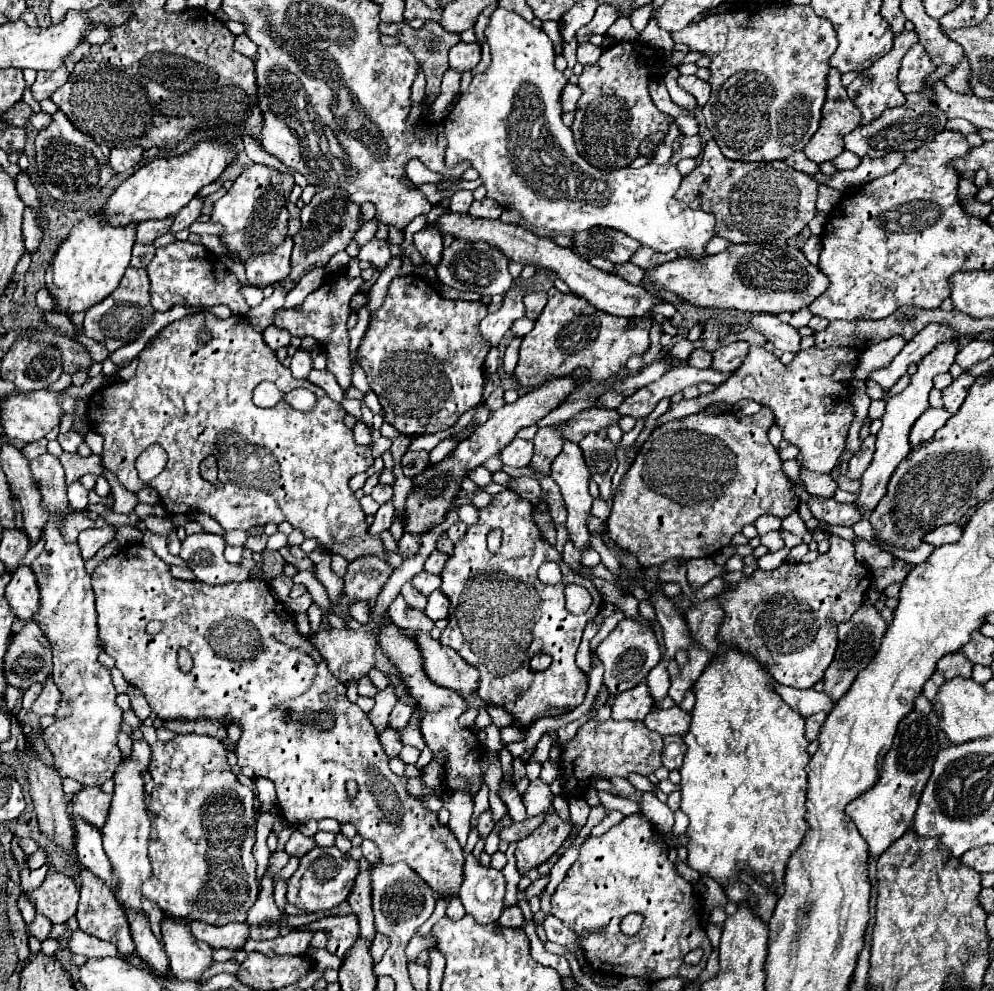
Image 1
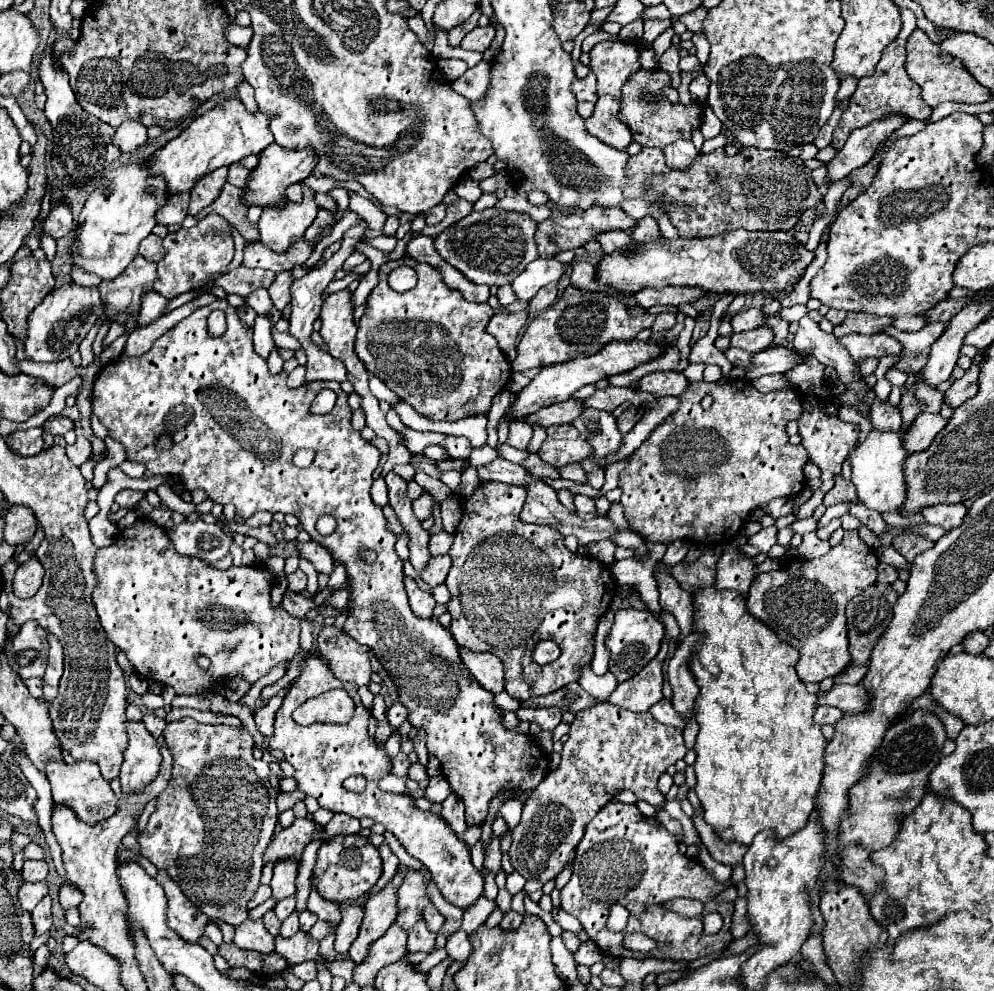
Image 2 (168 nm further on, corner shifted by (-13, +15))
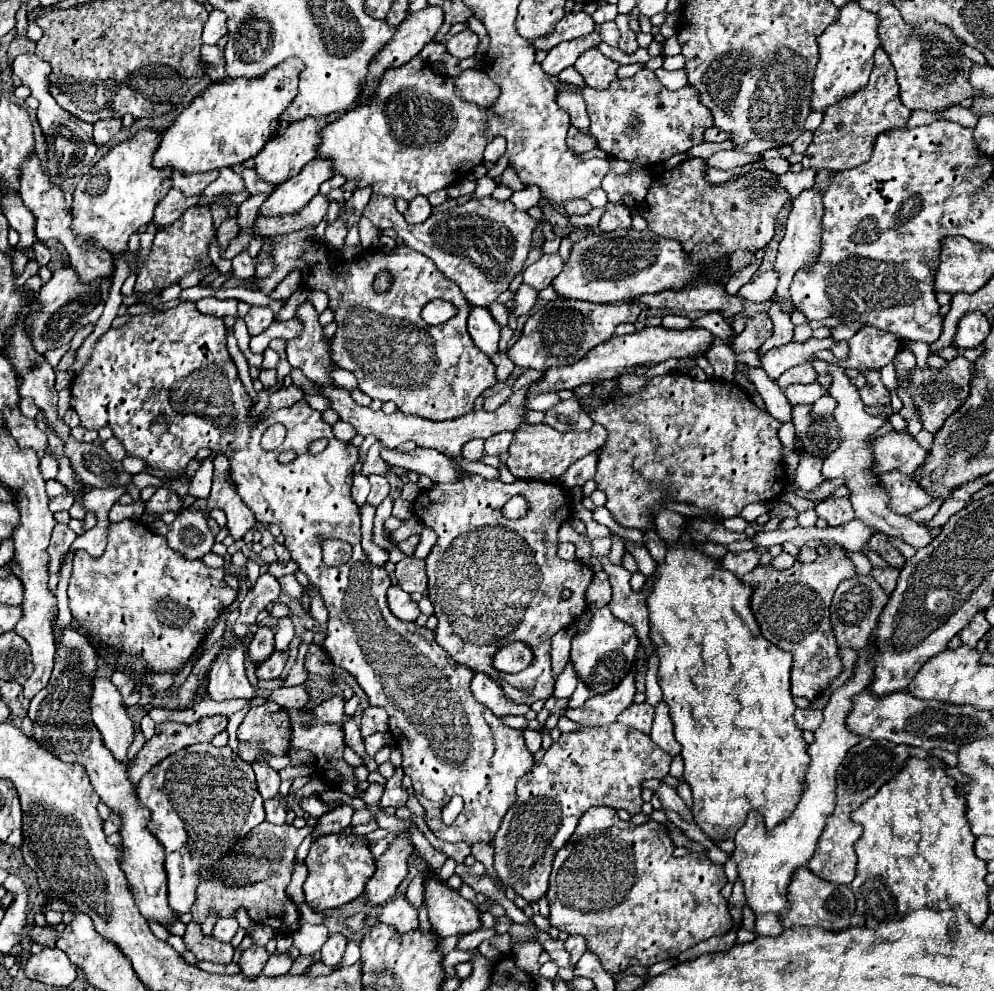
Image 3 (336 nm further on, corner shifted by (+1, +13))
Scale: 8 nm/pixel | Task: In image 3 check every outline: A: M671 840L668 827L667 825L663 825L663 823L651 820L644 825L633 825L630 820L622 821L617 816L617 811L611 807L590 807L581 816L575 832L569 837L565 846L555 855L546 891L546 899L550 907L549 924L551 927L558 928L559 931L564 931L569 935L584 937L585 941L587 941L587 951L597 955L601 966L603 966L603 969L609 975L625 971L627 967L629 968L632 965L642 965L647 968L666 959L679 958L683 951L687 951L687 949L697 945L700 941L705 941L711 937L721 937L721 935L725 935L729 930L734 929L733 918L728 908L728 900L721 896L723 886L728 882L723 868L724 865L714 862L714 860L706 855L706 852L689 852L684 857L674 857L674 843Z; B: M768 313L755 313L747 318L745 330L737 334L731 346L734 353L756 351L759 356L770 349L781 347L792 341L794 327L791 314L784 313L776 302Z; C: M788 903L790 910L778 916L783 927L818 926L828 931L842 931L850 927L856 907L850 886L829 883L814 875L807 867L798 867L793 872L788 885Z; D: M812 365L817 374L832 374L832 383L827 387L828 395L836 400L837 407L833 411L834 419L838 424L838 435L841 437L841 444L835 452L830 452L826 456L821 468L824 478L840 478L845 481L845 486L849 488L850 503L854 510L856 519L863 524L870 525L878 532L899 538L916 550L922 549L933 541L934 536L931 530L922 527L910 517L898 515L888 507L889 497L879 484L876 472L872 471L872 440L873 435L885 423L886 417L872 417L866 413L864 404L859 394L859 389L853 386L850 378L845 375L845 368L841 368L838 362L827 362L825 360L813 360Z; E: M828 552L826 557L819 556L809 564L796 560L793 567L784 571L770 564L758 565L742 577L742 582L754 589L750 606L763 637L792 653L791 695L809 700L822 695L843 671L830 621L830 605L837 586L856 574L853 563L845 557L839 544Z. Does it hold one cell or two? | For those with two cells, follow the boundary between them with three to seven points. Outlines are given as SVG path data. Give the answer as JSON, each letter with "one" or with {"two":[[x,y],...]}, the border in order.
{"A":"one","B":{"two":[[768,313],[772,322],[771,333],[757,351]]},"C":"one","D":"one","E":"one"}

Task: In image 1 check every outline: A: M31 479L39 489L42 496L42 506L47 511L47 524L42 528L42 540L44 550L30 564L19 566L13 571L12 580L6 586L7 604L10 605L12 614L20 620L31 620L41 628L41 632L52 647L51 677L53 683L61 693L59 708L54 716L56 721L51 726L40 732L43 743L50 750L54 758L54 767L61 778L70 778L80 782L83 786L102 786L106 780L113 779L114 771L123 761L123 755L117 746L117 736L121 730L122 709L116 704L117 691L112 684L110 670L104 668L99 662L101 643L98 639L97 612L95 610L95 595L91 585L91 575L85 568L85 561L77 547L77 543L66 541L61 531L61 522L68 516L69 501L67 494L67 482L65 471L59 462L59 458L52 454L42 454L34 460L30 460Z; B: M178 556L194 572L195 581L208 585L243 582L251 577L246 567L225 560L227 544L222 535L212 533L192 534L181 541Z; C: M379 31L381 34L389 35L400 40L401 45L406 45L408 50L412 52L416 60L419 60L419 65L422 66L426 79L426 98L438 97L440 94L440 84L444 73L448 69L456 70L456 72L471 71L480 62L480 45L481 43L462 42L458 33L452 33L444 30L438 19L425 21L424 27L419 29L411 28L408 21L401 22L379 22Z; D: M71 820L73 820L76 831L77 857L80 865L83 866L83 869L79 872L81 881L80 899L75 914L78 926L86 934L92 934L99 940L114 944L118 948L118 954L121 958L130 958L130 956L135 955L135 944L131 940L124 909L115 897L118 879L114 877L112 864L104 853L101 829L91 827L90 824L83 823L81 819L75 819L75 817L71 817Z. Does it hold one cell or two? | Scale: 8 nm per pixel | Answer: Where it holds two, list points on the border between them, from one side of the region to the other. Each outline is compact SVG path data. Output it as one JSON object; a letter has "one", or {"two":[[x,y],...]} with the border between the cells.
{"A":{"two":[[29,566],[39,595],[38,607],[30,619]]},"B":"one","C":{"two":[[460,41],[449,50],[448,65],[450,68]]},"D":{"two":[[83,868],[85,867],[90,871],[114,895]]}}

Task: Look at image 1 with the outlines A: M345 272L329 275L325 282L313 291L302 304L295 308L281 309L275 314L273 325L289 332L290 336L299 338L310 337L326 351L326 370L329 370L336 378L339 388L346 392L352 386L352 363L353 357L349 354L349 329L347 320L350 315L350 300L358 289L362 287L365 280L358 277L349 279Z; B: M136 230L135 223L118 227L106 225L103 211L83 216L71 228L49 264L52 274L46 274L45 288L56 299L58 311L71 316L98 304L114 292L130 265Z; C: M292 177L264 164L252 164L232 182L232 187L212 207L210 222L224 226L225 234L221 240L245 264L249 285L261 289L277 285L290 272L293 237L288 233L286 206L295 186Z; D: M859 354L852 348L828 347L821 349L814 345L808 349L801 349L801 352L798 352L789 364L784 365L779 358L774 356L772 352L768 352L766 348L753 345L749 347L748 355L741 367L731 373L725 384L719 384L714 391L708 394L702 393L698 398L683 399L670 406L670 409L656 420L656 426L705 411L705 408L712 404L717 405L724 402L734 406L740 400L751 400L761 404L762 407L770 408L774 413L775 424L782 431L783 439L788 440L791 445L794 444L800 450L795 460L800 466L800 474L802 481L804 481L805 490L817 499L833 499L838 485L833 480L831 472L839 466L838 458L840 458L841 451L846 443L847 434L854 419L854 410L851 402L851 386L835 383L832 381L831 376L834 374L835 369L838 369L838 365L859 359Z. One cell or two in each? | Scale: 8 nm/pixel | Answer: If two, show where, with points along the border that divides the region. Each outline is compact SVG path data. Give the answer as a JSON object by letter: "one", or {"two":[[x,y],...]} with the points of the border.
{"A":"one","B":"one","C":{"two":[[288,235],[279,244],[275,244],[264,252],[251,254],[244,263]]},"D":{"two":[[800,469],[804,468],[811,471],[830,473]]}}

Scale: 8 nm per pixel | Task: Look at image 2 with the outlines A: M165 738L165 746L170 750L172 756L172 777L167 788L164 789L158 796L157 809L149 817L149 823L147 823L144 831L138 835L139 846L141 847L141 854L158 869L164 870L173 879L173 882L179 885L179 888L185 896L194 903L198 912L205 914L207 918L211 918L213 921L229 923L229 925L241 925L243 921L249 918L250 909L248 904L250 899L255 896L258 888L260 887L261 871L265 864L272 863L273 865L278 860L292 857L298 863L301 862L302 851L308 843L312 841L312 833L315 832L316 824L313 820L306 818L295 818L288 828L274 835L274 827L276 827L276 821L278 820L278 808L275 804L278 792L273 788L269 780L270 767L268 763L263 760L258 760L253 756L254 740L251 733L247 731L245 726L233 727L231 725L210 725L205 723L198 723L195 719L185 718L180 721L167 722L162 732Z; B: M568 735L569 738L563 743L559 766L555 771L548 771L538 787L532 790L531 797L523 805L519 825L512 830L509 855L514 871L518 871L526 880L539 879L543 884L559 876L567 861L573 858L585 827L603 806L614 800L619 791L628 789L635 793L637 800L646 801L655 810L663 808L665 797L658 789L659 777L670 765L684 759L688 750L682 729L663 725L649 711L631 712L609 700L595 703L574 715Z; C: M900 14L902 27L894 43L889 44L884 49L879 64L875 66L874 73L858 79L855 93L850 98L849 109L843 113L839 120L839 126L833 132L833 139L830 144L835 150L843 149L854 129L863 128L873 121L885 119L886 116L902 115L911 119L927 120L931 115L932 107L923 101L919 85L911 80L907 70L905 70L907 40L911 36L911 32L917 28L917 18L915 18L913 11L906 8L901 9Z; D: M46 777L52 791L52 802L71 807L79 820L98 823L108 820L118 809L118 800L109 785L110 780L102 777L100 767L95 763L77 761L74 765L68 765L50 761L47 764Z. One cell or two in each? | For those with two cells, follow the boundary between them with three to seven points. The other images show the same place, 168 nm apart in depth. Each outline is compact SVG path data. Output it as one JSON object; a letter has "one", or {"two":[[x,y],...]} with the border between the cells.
{"A":{"two":[[275,835],[264,850],[262,856],[264,864]]},"B":"one","C":"one","D":"one"}

